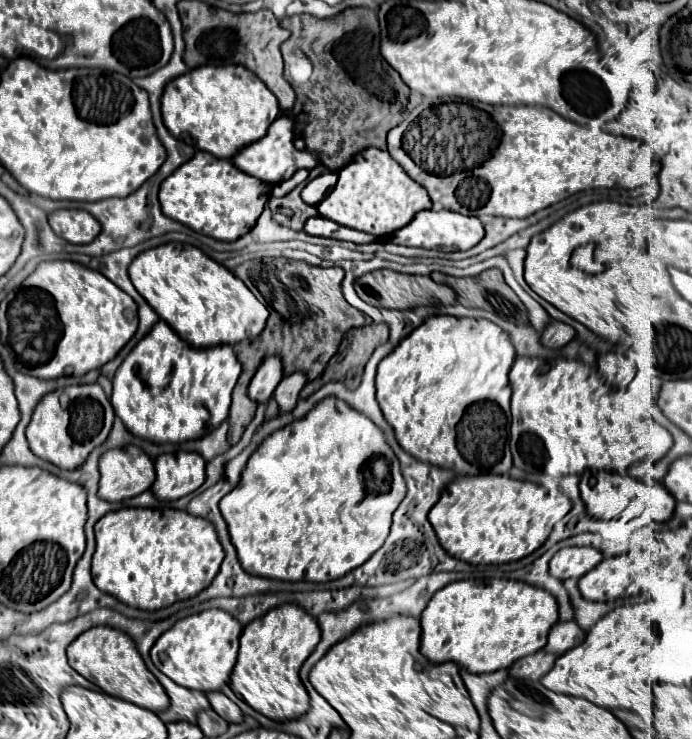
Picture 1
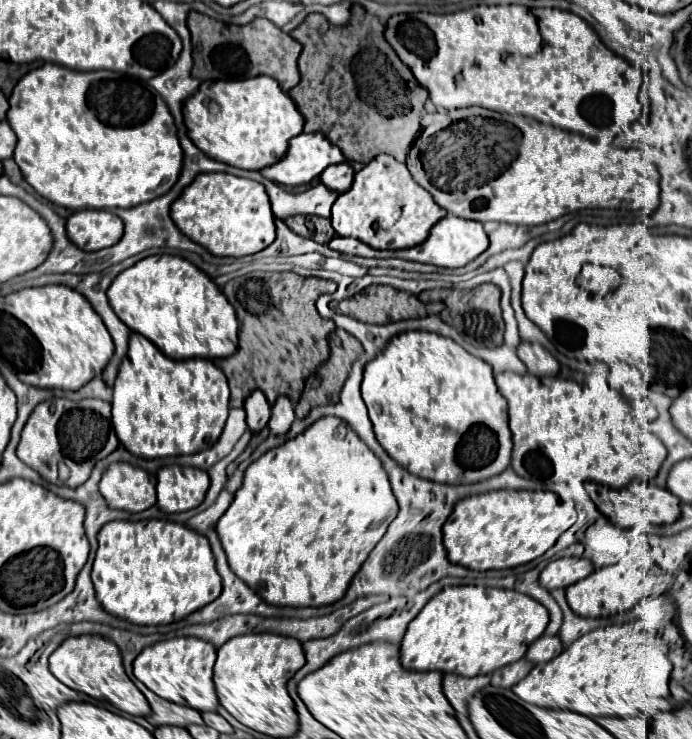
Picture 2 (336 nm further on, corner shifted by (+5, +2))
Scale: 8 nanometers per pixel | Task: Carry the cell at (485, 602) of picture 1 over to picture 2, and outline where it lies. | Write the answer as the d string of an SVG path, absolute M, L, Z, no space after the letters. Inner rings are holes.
M448 586L410 622L400 644L400 662L408 670L438 670L460 676L490 674L524 658L528 646L544 634L548 610L516 590L484 586Z

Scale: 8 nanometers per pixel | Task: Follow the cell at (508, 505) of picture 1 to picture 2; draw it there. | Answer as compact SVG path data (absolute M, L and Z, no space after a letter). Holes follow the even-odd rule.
M492 490L484 494L474 494L462 498L448 520L442 526L444 548L448 560L470 570L502 570L526 564L542 556L558 536L576 522L576 508L572 502L562 502L554 492L548 490Z

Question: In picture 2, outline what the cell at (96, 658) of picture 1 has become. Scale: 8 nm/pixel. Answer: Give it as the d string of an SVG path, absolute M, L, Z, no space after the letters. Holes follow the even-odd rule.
M84 634L84 636L66 638L60 644L60 648L56 648L50 656L50 672L62 684L70 686L72 690L84 692L100 702L108 702L108 704L116 706L118 710L128 712L132 716L148 716L148 712L150 712L144 694L126 676L124 666L122 666L122 656L120 656L116 644L102 636Z

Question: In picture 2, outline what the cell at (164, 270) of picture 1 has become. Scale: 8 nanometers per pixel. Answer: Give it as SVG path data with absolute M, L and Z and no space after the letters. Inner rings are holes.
M156 254L126 268L108 288L108 300L130 330L148 336L148 340L174 360L214 360L238 350L240 326L236 310L208 274L180 256Z

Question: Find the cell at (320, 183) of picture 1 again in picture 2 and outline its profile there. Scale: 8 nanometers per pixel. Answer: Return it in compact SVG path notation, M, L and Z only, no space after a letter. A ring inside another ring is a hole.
M342 162L342 164L334 164L334 166L328 166L322 174L320 174L320 182L332 190L332 192L346 192L350 186L352 186L352 178L354 178L354 170L348 162Z

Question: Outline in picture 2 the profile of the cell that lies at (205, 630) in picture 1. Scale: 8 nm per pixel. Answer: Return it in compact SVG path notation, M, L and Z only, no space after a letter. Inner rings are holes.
M182 636L156 642L134 660L134 676L146 684L154 694L186 706L192 706L200 712L216 710L218 698L214 692L212 682L212 668L216 662L216 648L212 642L196 638L196 636Z

